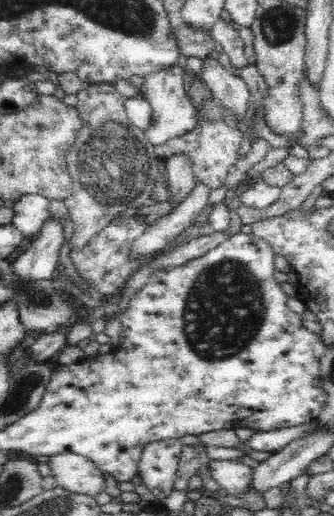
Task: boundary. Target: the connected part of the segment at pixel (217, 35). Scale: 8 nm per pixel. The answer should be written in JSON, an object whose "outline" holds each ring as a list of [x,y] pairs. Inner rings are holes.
{"outline":[[[221,16],[211,30],[216,46],[230,58],[232,66],[244,68],[248,65],[248,58],[244,55],[244,41],[238,32],[231,27]]]}

